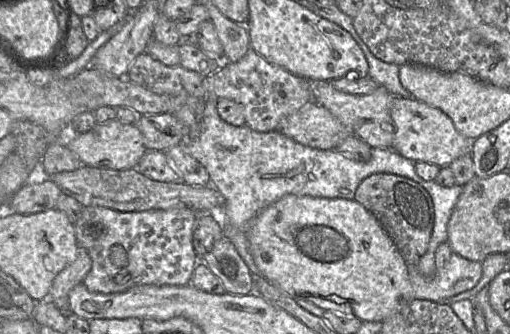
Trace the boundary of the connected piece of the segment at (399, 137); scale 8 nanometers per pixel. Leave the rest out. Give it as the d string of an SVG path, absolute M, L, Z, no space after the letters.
M393 96L390 115L394 125L392 149L414 162L449 166L458 157L470 153L471 141L461 135L443 111L416 99Z

